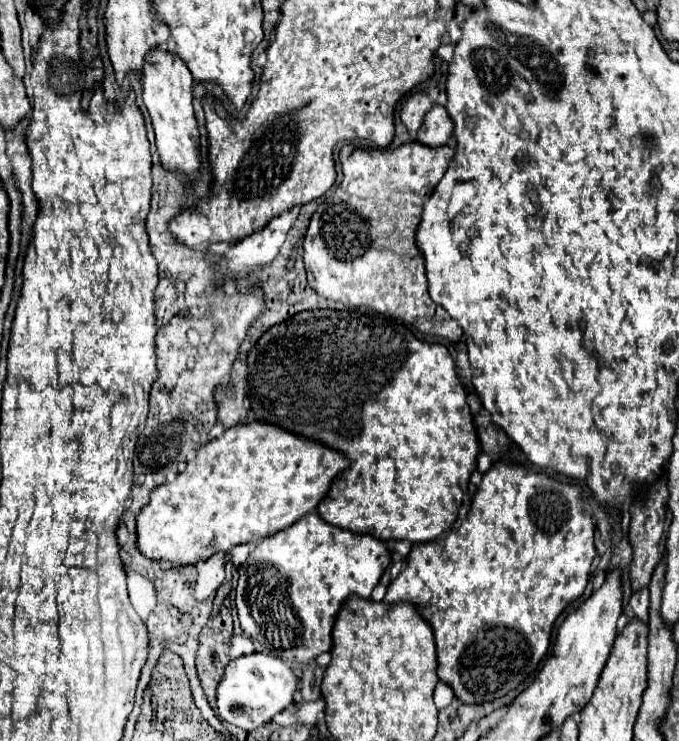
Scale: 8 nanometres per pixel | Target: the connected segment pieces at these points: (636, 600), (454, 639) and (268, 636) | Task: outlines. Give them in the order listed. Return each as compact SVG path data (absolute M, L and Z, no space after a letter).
M649 585L641 587L639 591L635 591L631 601L629 601L629 605L633 609L633 615L647 623L647 619L649 619Z
M497 461L497 463L493 463L493 467L487 473L483 473L483 479L477 487L477 493L473 495L471 509L469 509L467 517L461 521L461 525L451 529L445 537L435 539L431 543L415 543L411 553L407 555L405 569L389 585L387 595L383 599L385 603L399 603L399 601L415 603L419 607L421 615L431 623L435 643L437 643L437 663L439 663L437 675L441 681L451 685L451 689L455 691L455 697L459 701L463 701L463 703L487 703L487 701L499 699L499 697L507 695L509 691L517 689L517 685L523 683L539 667L541 659L545 657L545 653L549 649L549 639L551 639L551 629L553 629L555 619L563 613L567 603L571 603L583 595L585 585L589 583L591 563L593 563L597 551L593 545L595 525L593 525L591 515L583 511L581 493L583 493L583 489L579 485L567 483L567 481L557 479L557 477L549 477L545 473L525 469L521 465L507 465L503 461Z
M309 513L301 517L297 523L293 523L291 527L265 537L255 547L255 551L247 557L245 565L239 567L235 605L239 611L241 629L261 647L265 647L271 655L283 661L289 663L313 661L321 653L331 651L331 629L343 601L351 593L357 593L361 597L371 597L371 591L379 583L389 563L391 563L391 555L379 539L371 535L355 535L353 531L331 527L323 523L323 519L317 517L317 513Z

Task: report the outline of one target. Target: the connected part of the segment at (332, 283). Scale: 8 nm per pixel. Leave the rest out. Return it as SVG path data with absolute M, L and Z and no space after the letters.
M411 141L411 143L405 143L405 145L399 145L391 151L365 151L365 149L355 149L351 153L351 147L345 145L339 153L339 159L341 159L341 167L343 167L343 181L339 183L339 187L317 207L317 211L313 213L311 217L311 223L307 227L307 233L305 233L305 239L303 239L303 259L305 259L305 269L311 273L311 289L317 291L321 297L325 299L331 299L331 301L339 301L339 303L345 303L345 305L355 305L355 307L367 307L367 309L373 309L381 315L387 315L387 317L397 317L397 319L403 319L407 321L409 325L413 325L417 331L421 333L429 333L429 335L439 335L439 337L445 337L449 341L459 341L459 337L463 335L463 331L459 329L459 325L443 311L441 315L437 315L437 305L429 299L429 293L427 293L427 277L425 277L425 267L423 267L423 257L419 255L419 249L415 247L415 231L417 231L417 225L419 225L419 219L421 219L421 211L423 211L423 205L425 201L429 199L431 191L435 189L435 185L439 183L439 179L445 175L447 167L449 167L449 161L455 153L455 147L453 143L451 145L443 145L443 147L427 147L423 143L417 143L417 141Z

